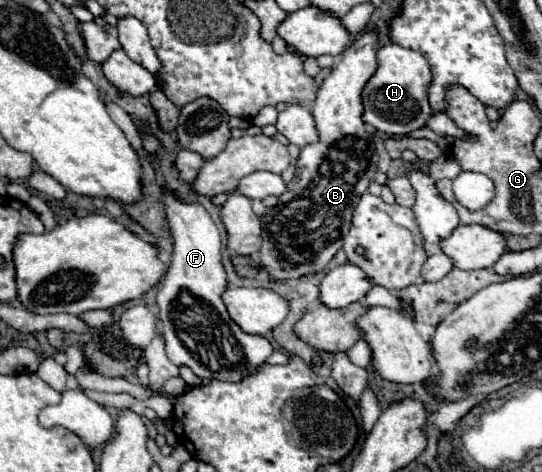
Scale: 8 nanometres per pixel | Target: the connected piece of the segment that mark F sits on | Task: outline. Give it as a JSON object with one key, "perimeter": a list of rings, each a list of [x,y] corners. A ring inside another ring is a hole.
{"perimeter":[[[168,189],[162,191],[162,201],[174,237],[172,263],[156,299],[166,355],[176,367],[188,367],[200,379],[244,381],[266,363],[274,347],[266,337],[244,333],[226,311],[222,293],[228,281],[222,265],[222,239],[208,211],[198,203],[180,201]]]}

